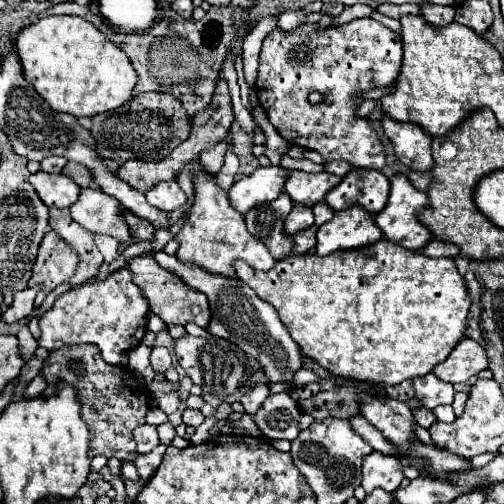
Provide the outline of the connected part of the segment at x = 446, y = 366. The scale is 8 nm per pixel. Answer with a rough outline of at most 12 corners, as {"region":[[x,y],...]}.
{"region":[[464,337],[434,375],[464,383],[488,367],[484,349]]}

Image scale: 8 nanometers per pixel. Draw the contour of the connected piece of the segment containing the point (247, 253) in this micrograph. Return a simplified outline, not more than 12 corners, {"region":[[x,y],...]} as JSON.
{"region":[[202,167],[176,257],[234,277],[232,261],[274,267],[228,191]]}

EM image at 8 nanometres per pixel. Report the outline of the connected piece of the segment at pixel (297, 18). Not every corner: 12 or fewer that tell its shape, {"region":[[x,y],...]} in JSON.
{"region":[[303,9],[279,16],[277,27],[285,32],[297,28],[307,15]]}

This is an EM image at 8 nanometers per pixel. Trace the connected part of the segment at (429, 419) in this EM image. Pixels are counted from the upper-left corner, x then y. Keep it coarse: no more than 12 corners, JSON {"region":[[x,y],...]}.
{"region":[[426,407],[414,411],[416,423],[424,429],[436,421],[436,415]]}

